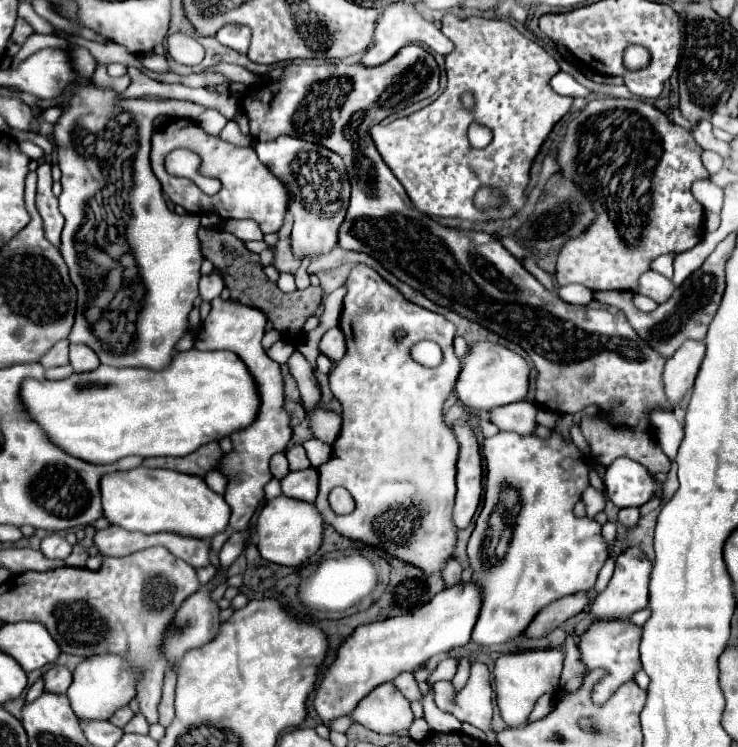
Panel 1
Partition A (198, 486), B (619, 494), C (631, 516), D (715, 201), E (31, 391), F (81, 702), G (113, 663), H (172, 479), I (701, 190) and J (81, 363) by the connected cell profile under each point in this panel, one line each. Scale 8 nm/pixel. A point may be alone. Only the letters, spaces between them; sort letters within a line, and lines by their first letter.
A H
B
C
D I
E
F G
J

